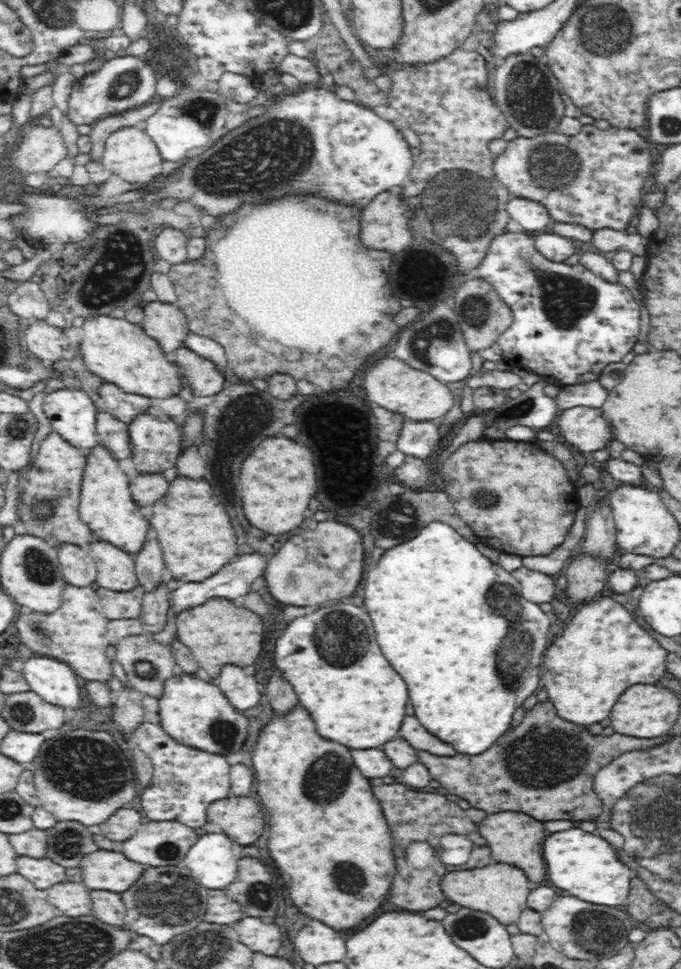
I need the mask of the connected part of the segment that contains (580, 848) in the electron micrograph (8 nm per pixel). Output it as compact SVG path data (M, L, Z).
M570 828L566 832L556 832L546 838L542 846L544 860L548 868L548 880L572 896L592 904L604 904L615 907L625 904L629 895L631 870L624 863L618 862L616 852L600 836L588 834L580 828Z

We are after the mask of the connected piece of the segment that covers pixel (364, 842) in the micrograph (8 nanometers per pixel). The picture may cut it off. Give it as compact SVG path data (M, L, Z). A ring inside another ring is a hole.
M298 706L290 714L274 716L269 724L263 724L252 752L252 762L256 770L256 792L268 810L270 856L280 870L280 878L292 902L298 904L296 908L334 930L354 928L374 916L382 908L382 902L388 900L394 880L395 842L378 800L372 796L370 782L354 766L350 750L324 740L316 732L310 714Z

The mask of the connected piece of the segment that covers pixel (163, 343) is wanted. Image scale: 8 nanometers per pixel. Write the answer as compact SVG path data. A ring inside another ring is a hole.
M156 300L143 308L141 327L148 336L155 338L160 348L168 356L170 352L182 347L188 334L186 312L181 303L166 303Z

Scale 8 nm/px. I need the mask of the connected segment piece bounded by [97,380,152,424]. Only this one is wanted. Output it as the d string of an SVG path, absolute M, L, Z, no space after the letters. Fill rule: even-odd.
M104 380L98 386L97 391L102 410L126 424L132 422L132 418L136 414L144 414L144 412L150 411L152 405L151 398L124 392L120 387Z

